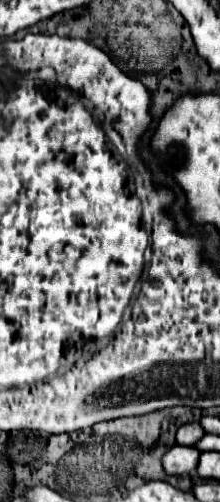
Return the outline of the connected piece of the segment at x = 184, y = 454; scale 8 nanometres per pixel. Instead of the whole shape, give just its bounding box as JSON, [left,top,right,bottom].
[161,445,199,475]

